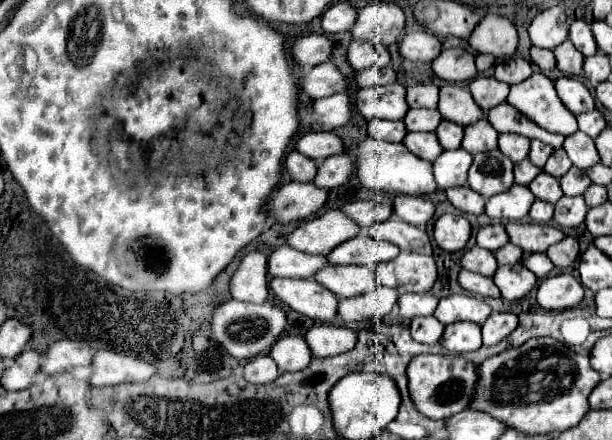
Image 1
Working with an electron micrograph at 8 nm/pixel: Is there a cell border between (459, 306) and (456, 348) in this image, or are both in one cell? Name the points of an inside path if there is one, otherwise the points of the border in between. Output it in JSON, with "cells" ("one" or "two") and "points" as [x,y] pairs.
{"cells":"two","points":[[445,326],[448,326],[449,324],[454,324],[458,321],[467,321],[468,323],[482,325]]}

